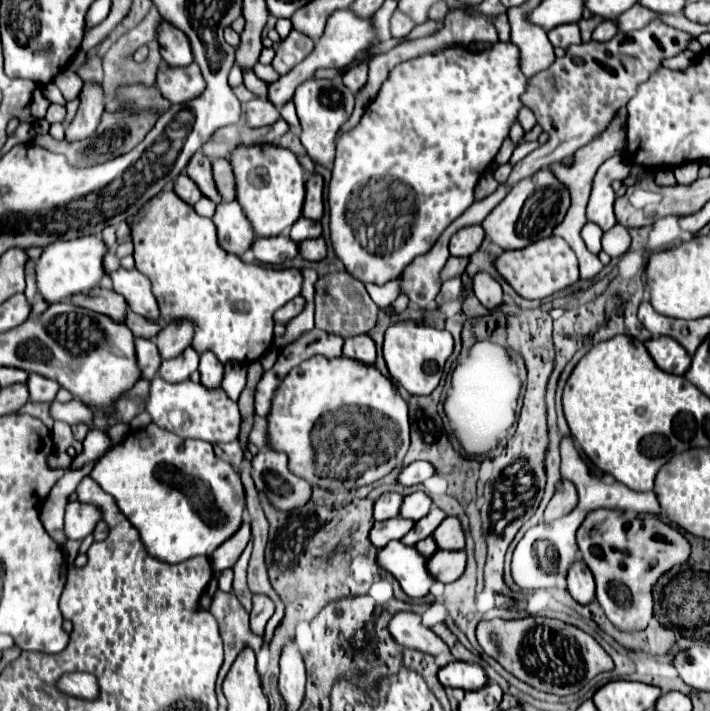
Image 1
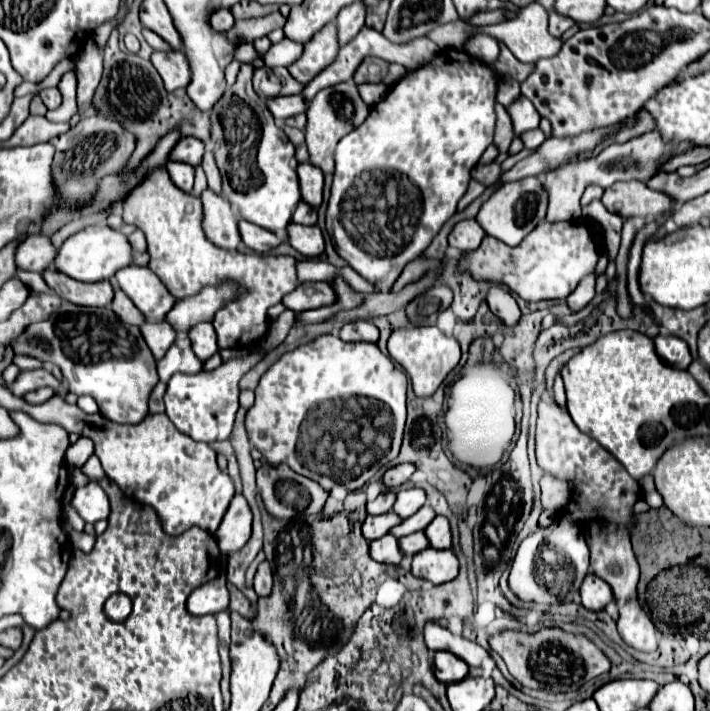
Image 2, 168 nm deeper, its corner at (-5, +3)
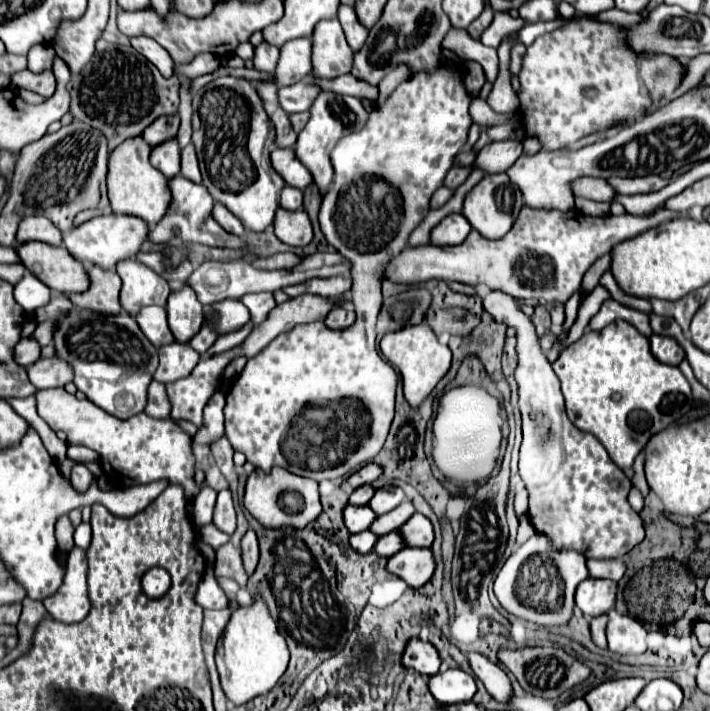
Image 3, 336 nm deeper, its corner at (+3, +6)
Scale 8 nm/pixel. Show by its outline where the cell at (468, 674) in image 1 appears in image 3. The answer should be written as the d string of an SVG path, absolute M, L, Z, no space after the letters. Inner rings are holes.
M419 638L409 640L409 646L405 646L401 662L405 668L413 668L423 676L437 674L439 666L441 666L441 660L439 660L435 646L429 642L421 642Z

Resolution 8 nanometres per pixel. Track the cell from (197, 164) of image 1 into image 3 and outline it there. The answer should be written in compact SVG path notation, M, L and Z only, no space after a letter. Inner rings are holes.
M161 116L157 118L153 124L149 124L143 132L143 138L149 146L157 146L157 142L165 142L169 138L177 136L177 128L179 128L179 116Z

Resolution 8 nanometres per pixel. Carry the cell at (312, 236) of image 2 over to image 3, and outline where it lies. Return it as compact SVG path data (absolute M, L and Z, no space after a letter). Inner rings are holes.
M279 208L275 214L275 236L289 246L307 246L313 238L311 222L305 210L283 210Z

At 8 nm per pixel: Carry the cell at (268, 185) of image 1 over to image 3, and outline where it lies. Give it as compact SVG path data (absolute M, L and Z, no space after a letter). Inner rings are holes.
M221 76L217 80L209 82L203 88L203 94L201 94L201 90L197 92L191 126L193 126L191 140L197 150L203 184L209 190L209 194L213 196L213 200L227 206L227 210L231 210L243 222L245 230L263 232L267 226L273 224L275 210L279 206L279 194L281 194L281 188L285 186L285 182L273 170L273 166L269 162L269 154L265 152L269 118L263 110L263 102L261 102L259 94L255 92L255 88L249 82L233 78L233 76Z

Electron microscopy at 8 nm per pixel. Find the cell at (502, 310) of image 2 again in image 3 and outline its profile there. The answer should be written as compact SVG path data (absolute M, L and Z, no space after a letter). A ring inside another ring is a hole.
M489 292L483 298L483 308L497 322L517 330L519 364L515 382L523 422L519 476L529 494L527 514L535 532L547 536L555 546L575 550L585 558L611 560L625 556L645 538L643 522L627 502L631 480L615 466L595 436L575 428L567 418L559 378L539 346L533 322L519 310L515 300L503 292Z

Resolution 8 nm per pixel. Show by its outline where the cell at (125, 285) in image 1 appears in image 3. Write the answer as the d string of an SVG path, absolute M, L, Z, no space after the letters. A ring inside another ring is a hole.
M131 258L117 264L117 274L123 280L119 304L127 314L137 316L143 306L151 304L165 306L171 288L157 272Z

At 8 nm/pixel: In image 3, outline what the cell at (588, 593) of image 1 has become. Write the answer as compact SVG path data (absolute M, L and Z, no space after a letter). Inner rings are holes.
M587 578L577 588L575 602L577 602L577 608L583 612L583 616L595 618L595 616L607 614L613 608L615 594L617 594L617 582L615 580Z

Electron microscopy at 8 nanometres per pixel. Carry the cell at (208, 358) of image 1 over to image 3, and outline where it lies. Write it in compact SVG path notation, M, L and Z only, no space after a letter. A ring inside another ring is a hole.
M187 284L169 294L167 314L169 314L169 328L177 342L189 342L191 336L201 330L205 320L203 306L197 300L193 288Z

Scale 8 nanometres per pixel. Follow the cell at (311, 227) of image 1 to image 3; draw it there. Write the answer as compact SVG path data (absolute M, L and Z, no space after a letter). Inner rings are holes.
M285 186L281 190L281 198L279 198L281 208L285 210L299 210L303 206L303 192L299 188L293 186Z

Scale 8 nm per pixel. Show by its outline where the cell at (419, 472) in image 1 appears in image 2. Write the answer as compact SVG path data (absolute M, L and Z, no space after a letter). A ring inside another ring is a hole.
M401 463L401 465L389 469L389 471L383 475L383 483L385 483L387 487L401 487L401 485L405 485L405 483L411 479L411 475L413 475L415 471L417 471L417 467L415 467L413 463Z

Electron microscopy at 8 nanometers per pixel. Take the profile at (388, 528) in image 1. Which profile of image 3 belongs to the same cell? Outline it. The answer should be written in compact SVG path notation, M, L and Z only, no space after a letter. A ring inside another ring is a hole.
M347 504L343 508L343 522L345 522L345 528L351 534L367 530L373 520L375 520L375 514L373 514L373 510L369 510L369 506L351 506L351 504Z

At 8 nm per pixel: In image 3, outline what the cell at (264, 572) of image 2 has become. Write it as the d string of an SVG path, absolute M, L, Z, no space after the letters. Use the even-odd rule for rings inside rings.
M251 528L241 538L241 556L243 556L245 572L253 574L253 570L257 566L257 558L259 558L259 544L257 544L257 536Z

